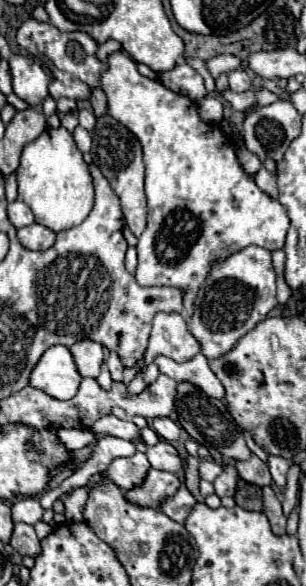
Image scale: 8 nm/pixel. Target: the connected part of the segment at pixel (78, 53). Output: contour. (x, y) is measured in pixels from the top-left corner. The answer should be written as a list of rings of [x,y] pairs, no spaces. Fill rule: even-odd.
[[[30,18],[26,24],[22,24],[22,26],[18,28],[16,38],[18,38],[18,44],[20,44],[22,48],[26,48],[26,50],[30,48],[30,42],[32,42],[32,44],[36,46],[36,52],[38,52],[40,56],[44,56],[44,62],[46,62],[46,64],[50,62],[48,68],[50,68],[50,72],[52,72],[52,76],[54,76],[54,78],[52,78],[52,84],[50,84],[50,96],[52,96],[54,100],[58,100],[58,98],[62,98],[62,96],[72,98],[72,100],[84,100],[84,98],[90,96],[90,90],[92,90],[92,88],[100,85],[100,70],[104,70],[106,64],[96,58],[96,48],[98,48],[98,44],[96,44],[88,34],[80,31],[62,32],[56,30],[56,27],[48,22],[41,23],[34,18]],[[70,40],[76,40],[76,42],[80,40],[80,44],[72,42],[72,44],[68,46]]]

